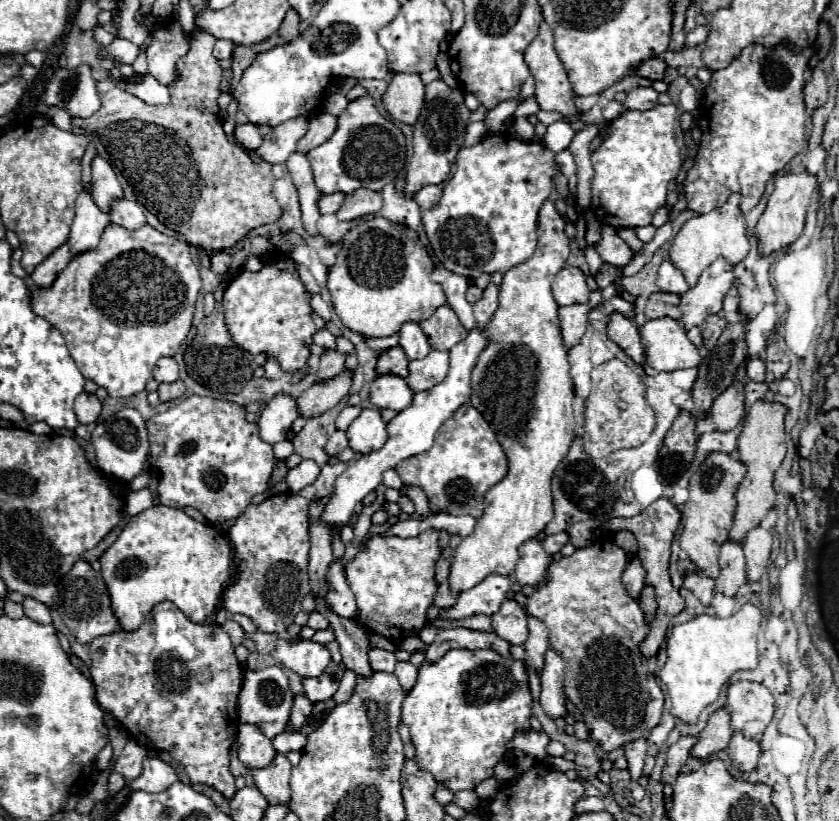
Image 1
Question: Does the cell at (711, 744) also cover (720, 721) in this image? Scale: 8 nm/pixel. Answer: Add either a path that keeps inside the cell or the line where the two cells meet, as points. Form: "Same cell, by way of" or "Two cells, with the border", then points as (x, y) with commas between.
Same cell, by way of (719, 733)

